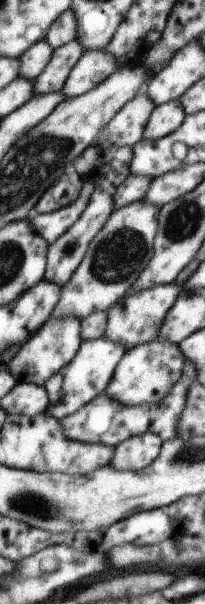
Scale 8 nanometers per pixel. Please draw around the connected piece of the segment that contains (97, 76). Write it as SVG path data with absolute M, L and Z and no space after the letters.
M104 49L85 51L77 60L76 65L70 69L66 81L62 86L64 98L82 95L96 85L100 85L110 73L114 73L119 66L114 57Z

